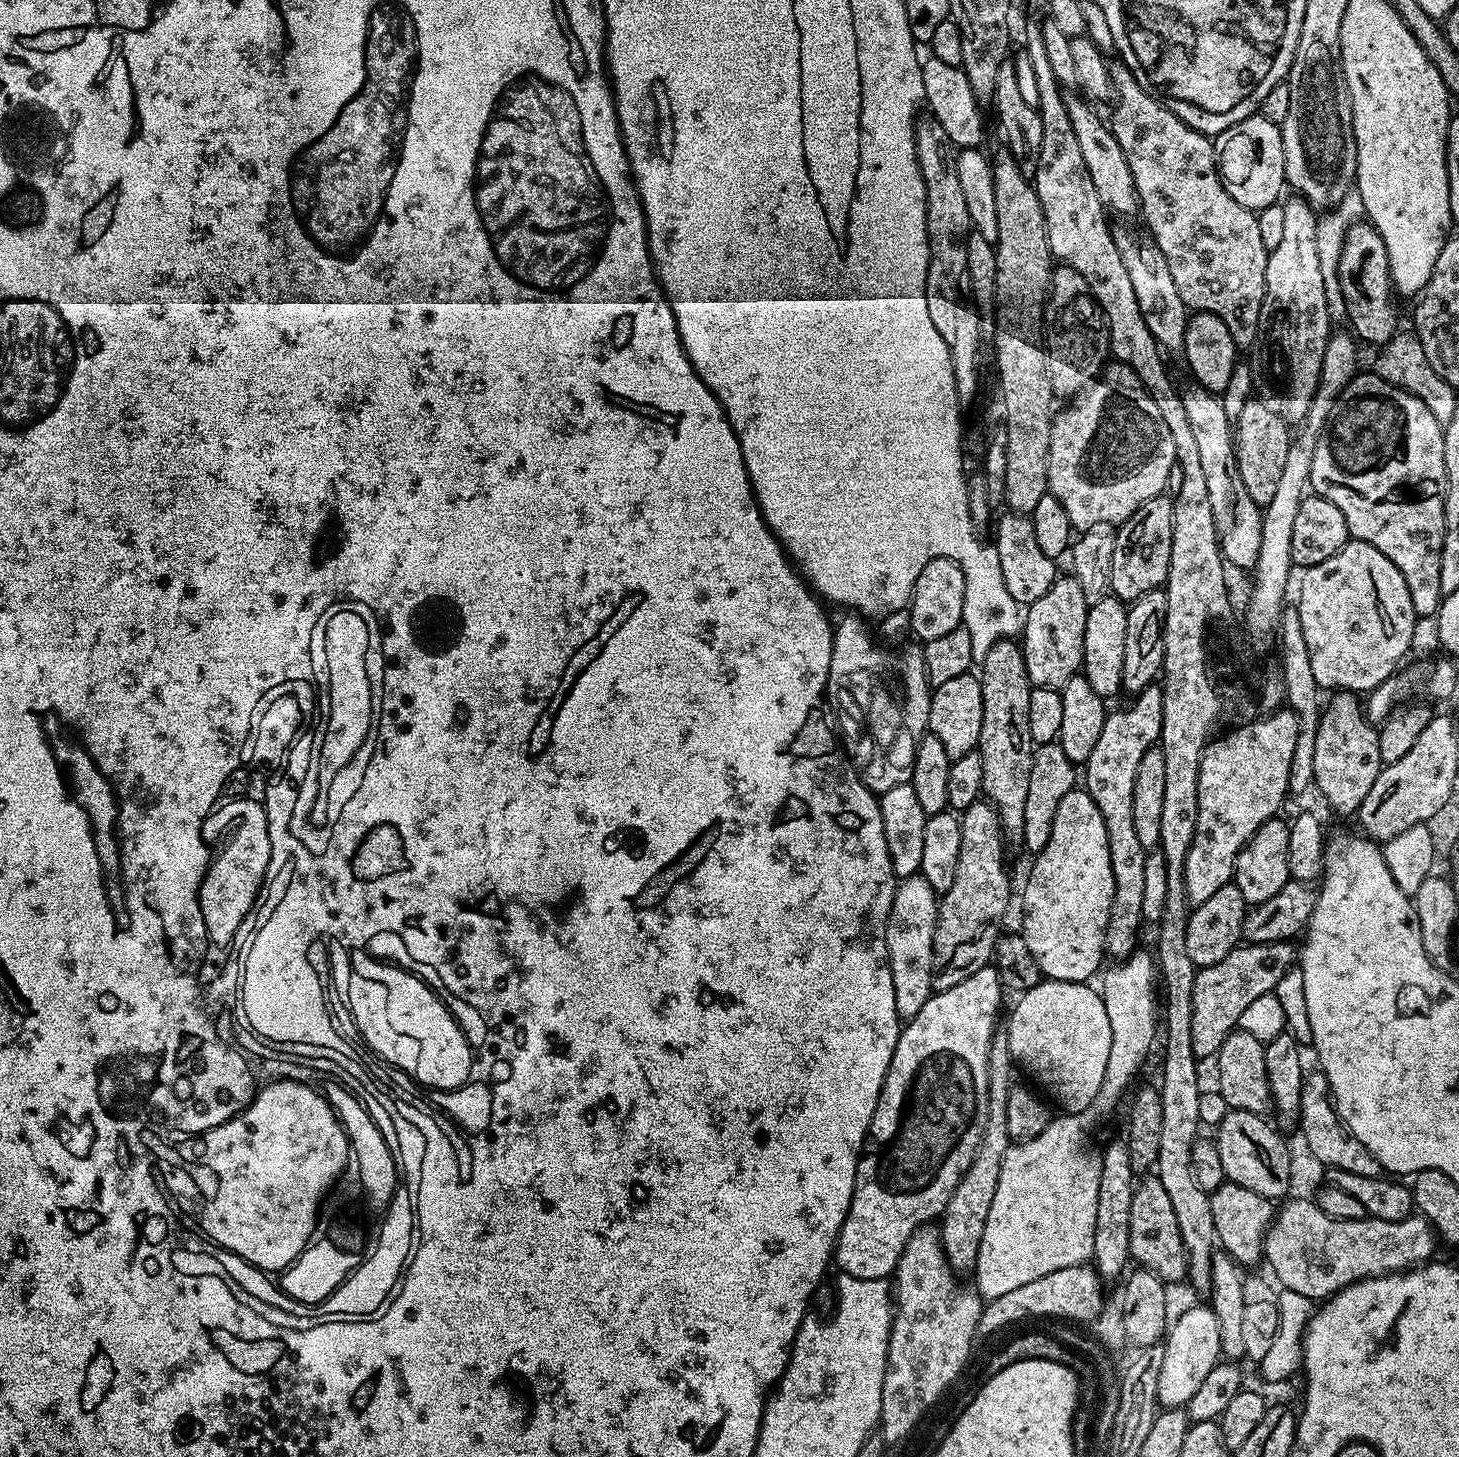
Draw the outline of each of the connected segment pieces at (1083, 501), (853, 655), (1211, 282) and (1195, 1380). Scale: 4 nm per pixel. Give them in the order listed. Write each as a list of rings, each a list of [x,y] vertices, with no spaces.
[[[1119,362],[1109,363],[1095,383],[1079,397],[1078,403],[1064,445],[1061,448],[1059,445],[1049,459],[1048,491],[1062,502],[1073,529],[1097,528],[1099,524],[1122,525],[1142,502],[1165,491],[1170,468],[1176,464],[1170,429],[1136,371]]]
[[[844,614],[840,624],[838,620],[835,625],[826,696],[829,701],[836,700],[834,720],[842,737],[843,751],[855,768],[860,781],[871,792],[879,794],[911,781],[916,743],[920,741],[921,735],[928,731],[932,688],[926,674],[923,651],[917,647],[908,648],[900,653],[891,652],[890,649],[876,644],[868,624],[869,621],[860,614]]]
[[[1109,63],[1108,73],[1112,79],[1114,105],[1116,104],[1116,109],[1112,112],[1112,120],[1110,116],[1110,127],[1114,138],[1118,138],[1118,146],[1122,146],[1122,154],[1126,154],[1126,162],[1130,165],[1130,174],[1134,178],[1134,186],[1136,187],[1138,212],[1141,217],[1144,215],[1144,224],[1148,227],[1146,229],[1147,235],[1156,243],[1158,250],[1162,250],[1162,258],[1166,258],[1166,266],[1170,266],[1170,274],[1174,277],[1174,286],[1178,286],[1178,294],[1181,296],[1182,302],[1193,313],[1209,312],[1222,318],[1222,322],[1226,322],[1226,326],[1230,330],[1230,338],[1236,343],[1237,349],[1244,350],[1251,344],[1253,347],[1260,335],[1260,311],[1266,290],[1266,262],[1268,261],[1268,251],[1266,246],[1262,246],[1262,233],[1258,231],[1257,213],[1253,209],[1238,206],[1238,202],[1234,202],[1234,198],[1230,198],[1230,194],[1224,189],[1224,183],[1220,181],[1218,171],[1218,153],[1209,137],[1179,120],[1165,104],[1161,104],[1150,94],[1146,94],[1146,90],[1142,90],[1142,86],[1138,86],[1127,63]]]
[[[1211,1307],[1188,1308],[1180,1317],[1171,1321],[1163,1341],[1162,1370],[1158,1370],[1156,1398],[1161,1409],[1184,1408],[1194,1398],[1198,1386],[1202,1386],[1206,1374],[1214,1370],[1221,1359],[1218,1338],[1218,1318]]]

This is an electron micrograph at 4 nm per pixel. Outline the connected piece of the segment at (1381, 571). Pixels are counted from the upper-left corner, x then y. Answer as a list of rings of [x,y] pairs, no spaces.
[[[1349,539],[1334,558],[1326,558],[1326,562],[1318,562],[1318,566],[1303,569],[1299,576],[1300,601],[1295,601],[1294,607],[1302,622],[1302,635],[1306,640],[1306,650],[1310,652],[1314,682],[1318,682],[1321,690],[1357,694],[1373,692],[1401,667],[1400,659],[1407,654],[1416,636],[1418,617],[1414,602],[1410,602],[1406,578],[1402,578],[1398,566],[1394,566],[1382,550],[1374,550],[1374,546],[1353,539]]]

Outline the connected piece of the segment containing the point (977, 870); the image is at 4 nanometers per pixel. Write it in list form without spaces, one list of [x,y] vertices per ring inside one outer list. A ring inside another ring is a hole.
[[[977,802],[963,809],[962,815],[960,816],[960,830],[962,832],[962,850],[958,850],[958,870],[954,873],[954,883],[950,885],[950,890],[946,890],[938,900],[934,950],[932,951],[934,954],[934,962],[932,963],[932,986],[936,992],[950,990],[950,986],[958,986],[958,982],[962,982],[970,974],[989,967],[990,961],[993,959],[996,951],[996,941],[999,940],[1002,935],[1002,929],[1000,929],[1000,927],[1003,926],[1004,915],[1008,912],[1008,899],[1012,896],[1012,884],[1008,881],[1007,870],[1004,869],[1004,848],[1006,849],[1006,841],[995,808],[987,802]]]

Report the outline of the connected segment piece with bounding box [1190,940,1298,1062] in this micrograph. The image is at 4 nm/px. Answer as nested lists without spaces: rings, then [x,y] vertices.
[[[1275,941],[1273,944],[1241,943],[1222,962],[1197,971],[1194,978],[1194,996],[1190,1014],[1190,1046],[1197,1061],[1215,1057],[1226,1038],[1239,1025],[1242,1010],[1257,998],[1275,993],[1282,974],[1294,967],[1298,960],[1295,943]]]

